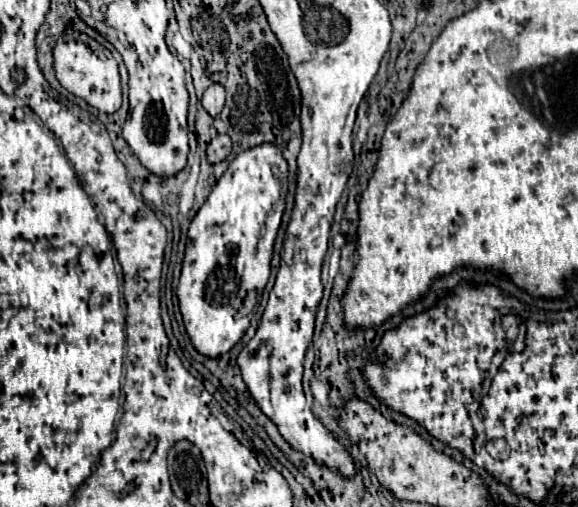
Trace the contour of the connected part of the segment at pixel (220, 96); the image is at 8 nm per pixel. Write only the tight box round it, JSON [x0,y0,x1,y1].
[202,83,226,117]

